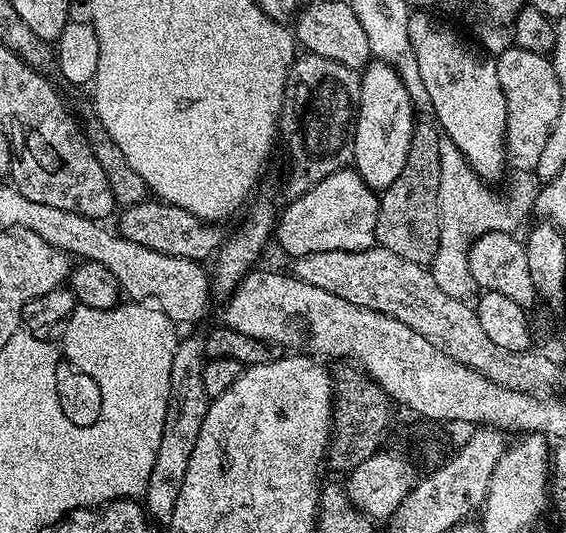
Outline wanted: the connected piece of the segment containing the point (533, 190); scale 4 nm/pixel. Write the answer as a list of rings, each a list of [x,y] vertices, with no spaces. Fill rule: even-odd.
[[[441,137],[440,192],[437,193],[438,214],[441,216],[440,246],[429,271],[436,284],[448,296],[466,300],[477,291],[468,265],[470,246],[475,238],[487,234],[488,231],[515,233],[524,218],[531,215],[542,187],[541,181],[533,171],[515,171],[512,176],[506,200],[489,189],[491,187],[471,168],[452,139]]]

